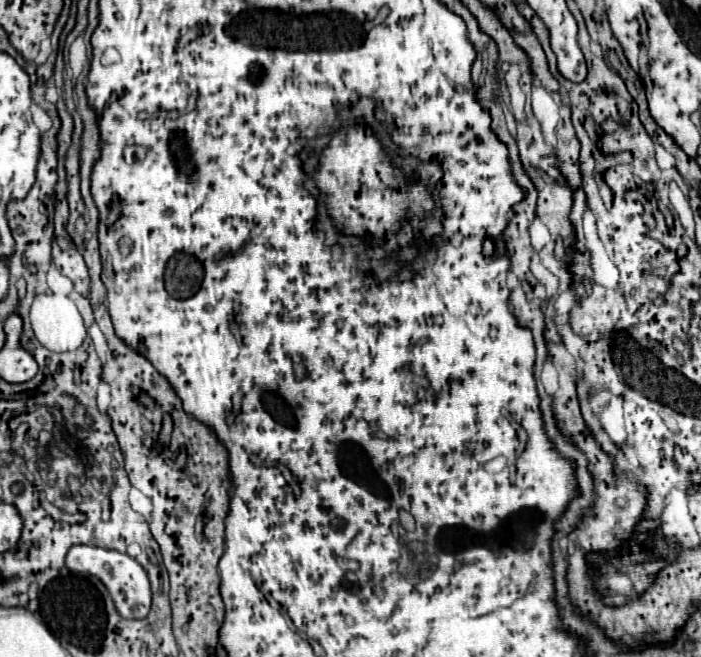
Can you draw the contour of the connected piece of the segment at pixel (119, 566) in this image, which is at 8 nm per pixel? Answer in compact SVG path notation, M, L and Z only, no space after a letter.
M75 545L69 549L65 557L65 565L75 573L89 573L99 577L107 591L111 593L115 601L115 609L123 619L145 619L151 607L151 587L149 577L145 569L131 559L129 555L123 555L119 551L107 551L107 549L93 549L89 545Z

